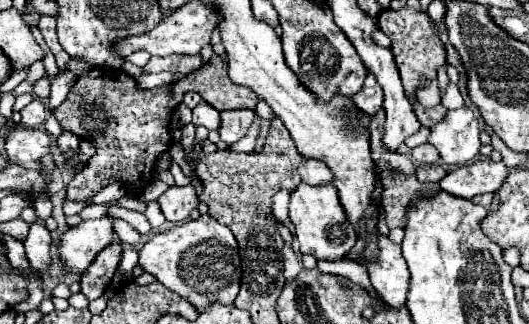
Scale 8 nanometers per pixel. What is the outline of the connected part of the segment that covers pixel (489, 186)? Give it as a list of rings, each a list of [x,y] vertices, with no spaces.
[[[486,157],[450,171],[440,181],[440,187],[456,197],[472,199],[474,195],[480,195],[480,193],[496,193],[504,183],[506,175],[508,175],[508,169],[504,161],[494,163],[490,157]]]

